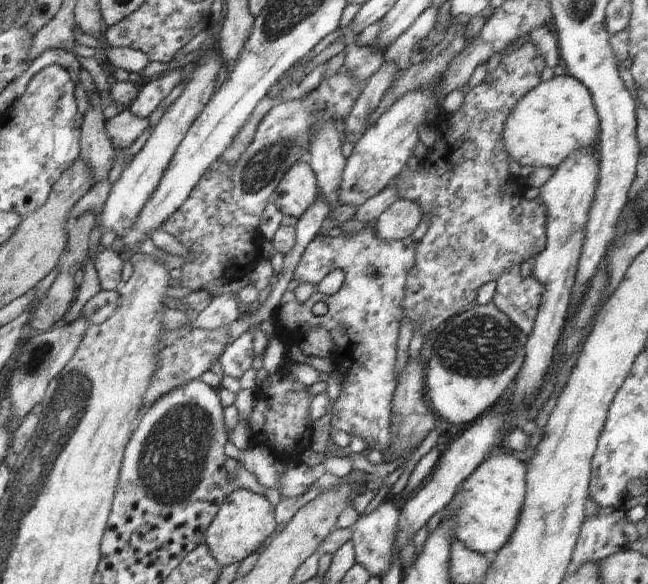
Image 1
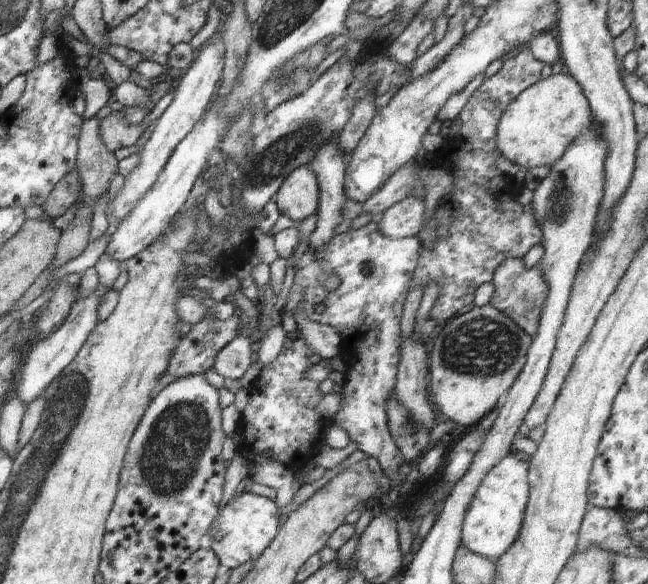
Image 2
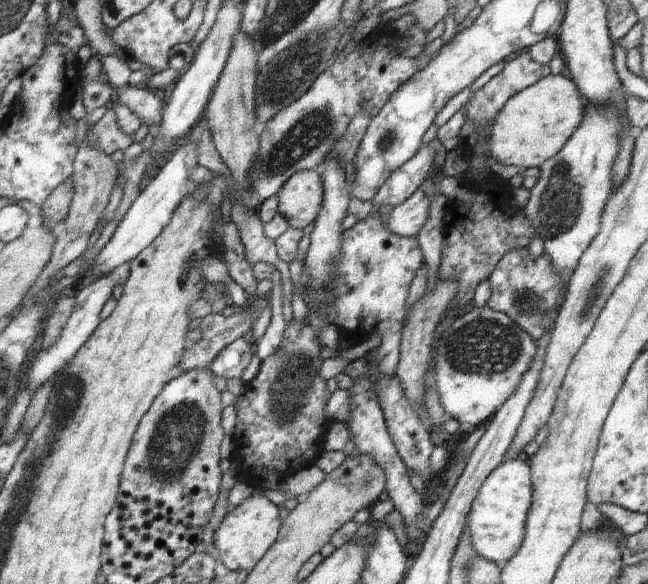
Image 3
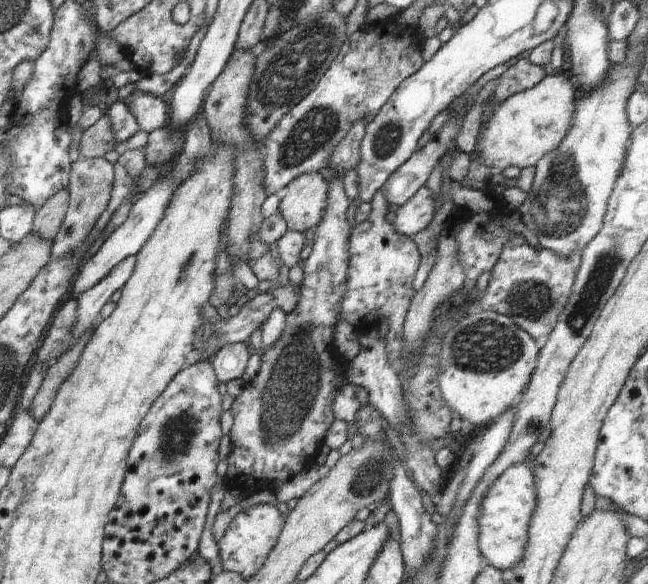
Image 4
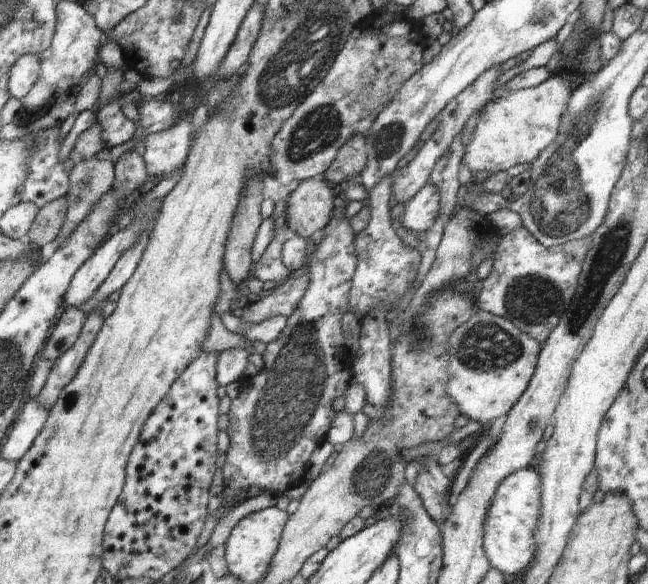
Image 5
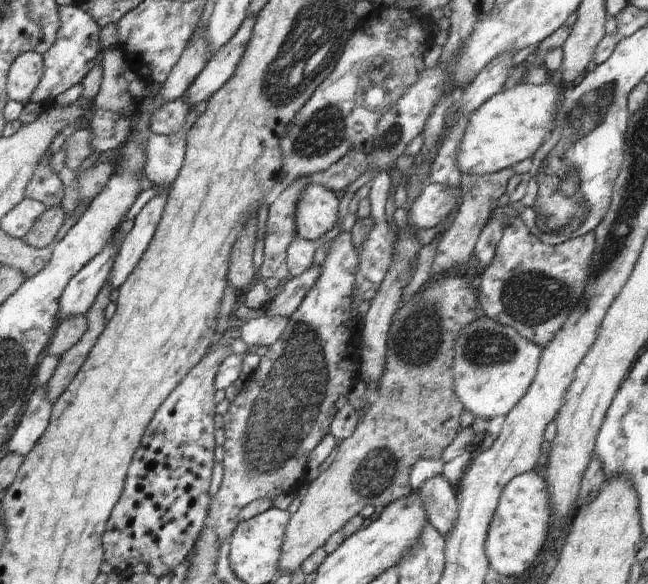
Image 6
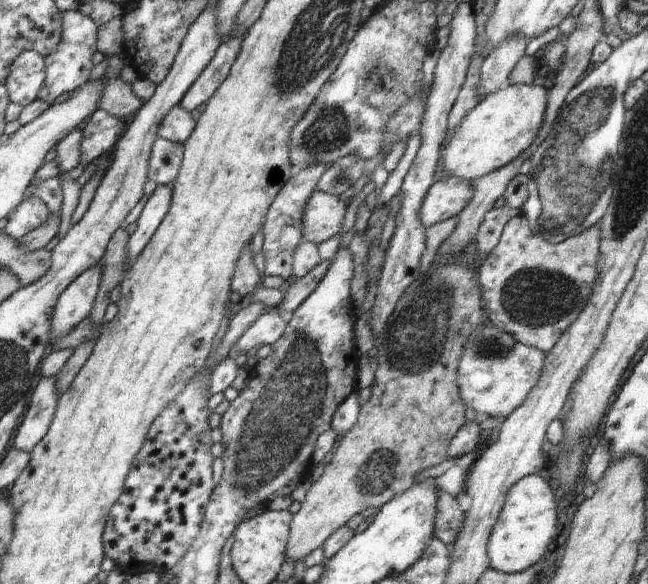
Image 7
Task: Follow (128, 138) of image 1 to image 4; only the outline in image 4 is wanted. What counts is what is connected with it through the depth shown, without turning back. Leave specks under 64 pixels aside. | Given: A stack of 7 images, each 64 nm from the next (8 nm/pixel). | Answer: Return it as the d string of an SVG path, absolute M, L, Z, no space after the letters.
M104 115L94 126L83 133L80 142L80 156L104 157L110 151L115 150L117 141L109 120L109 115Z

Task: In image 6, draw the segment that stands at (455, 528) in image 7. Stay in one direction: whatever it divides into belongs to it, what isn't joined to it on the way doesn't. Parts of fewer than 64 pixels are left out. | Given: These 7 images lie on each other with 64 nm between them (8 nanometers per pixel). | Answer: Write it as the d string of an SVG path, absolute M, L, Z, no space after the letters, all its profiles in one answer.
M441 475L428 478L418 490L417 494L424 504L425 518L445 537L458 517L457 490Z

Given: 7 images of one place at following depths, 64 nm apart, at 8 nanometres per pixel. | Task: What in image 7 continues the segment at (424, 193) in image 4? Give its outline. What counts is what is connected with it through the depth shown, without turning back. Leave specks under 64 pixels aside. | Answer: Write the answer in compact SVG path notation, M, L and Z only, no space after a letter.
M448 177L442 181L436 181L424 196L422 205L419 207L419 222L424 227L431 227L434 224L445 221L452 216L455 218L466 207L467 201L473 195L473 187L468 181L457 177Z

